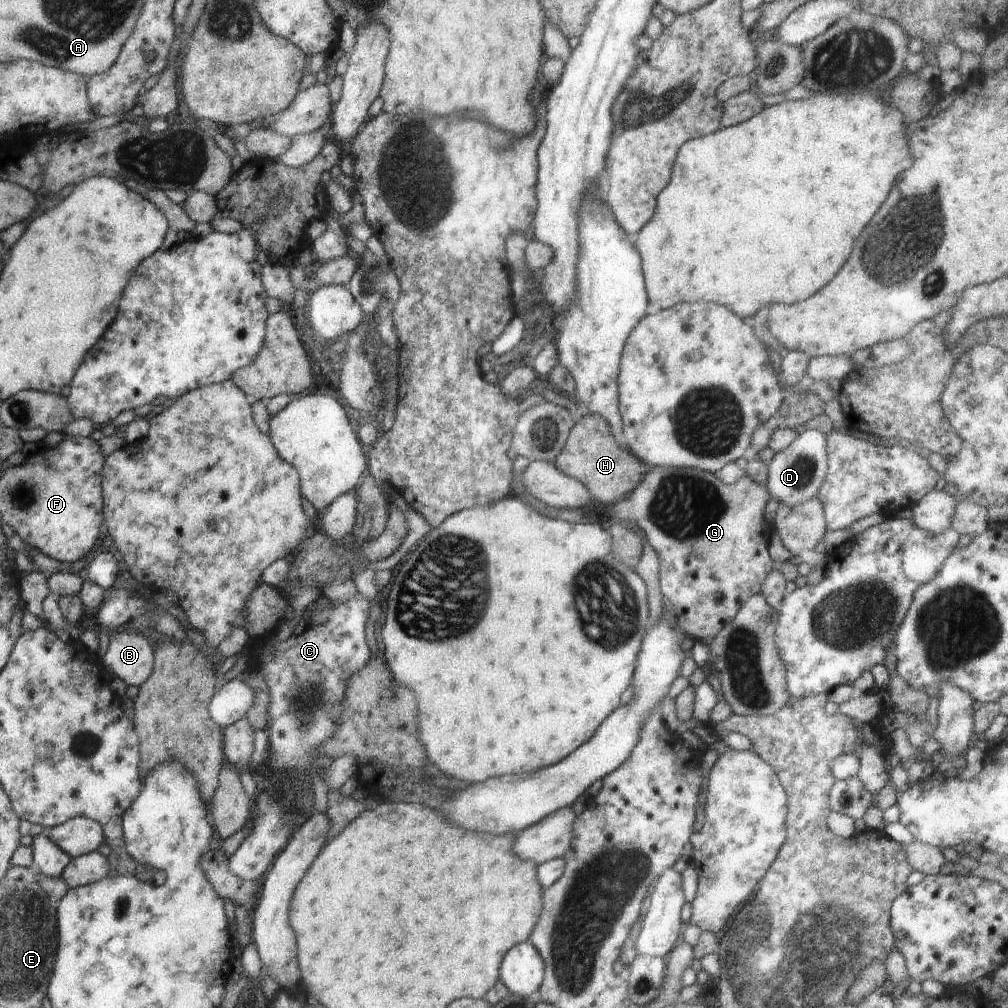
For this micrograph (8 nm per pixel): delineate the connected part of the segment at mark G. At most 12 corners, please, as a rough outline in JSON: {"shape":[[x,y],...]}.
{"shape":[[650,466],[614,506],[663,610],[712,638],[761,592],[767,487]]}

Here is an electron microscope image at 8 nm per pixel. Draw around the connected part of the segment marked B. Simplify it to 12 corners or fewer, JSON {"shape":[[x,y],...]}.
{"shape":[[144,635],[109,636],[103,664],[142,686],[154,653]]}

